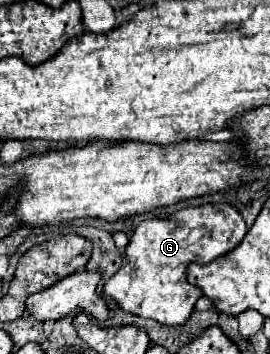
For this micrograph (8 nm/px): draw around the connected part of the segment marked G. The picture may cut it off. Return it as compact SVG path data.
M228 203L186 207L166 219L146 219L130 235L122 265L104 283L104 293L128 313L156 319L162 325L186 323L194 303L202 297L202 291L186 281L186 265L192 261L208 263L232 251L246 231L242 215Z

